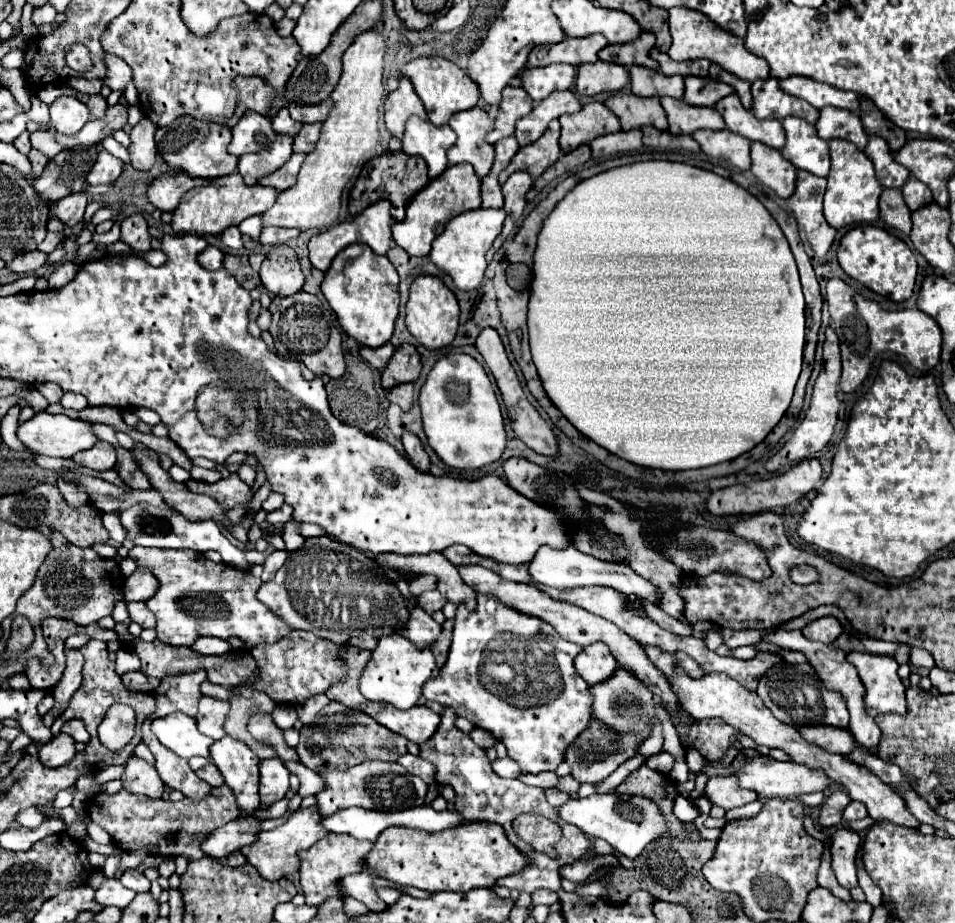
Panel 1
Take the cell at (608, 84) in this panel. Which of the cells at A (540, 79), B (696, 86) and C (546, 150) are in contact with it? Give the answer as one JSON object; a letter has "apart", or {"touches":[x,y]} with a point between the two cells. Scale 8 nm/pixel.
{"A":{"touches":[575,74]},"B":"apart","C":"apart"}

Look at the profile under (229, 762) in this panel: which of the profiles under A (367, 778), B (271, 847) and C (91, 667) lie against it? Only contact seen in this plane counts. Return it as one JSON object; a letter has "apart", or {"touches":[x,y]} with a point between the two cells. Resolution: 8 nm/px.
{"A":"apart","B":"apart","C":"apart"}

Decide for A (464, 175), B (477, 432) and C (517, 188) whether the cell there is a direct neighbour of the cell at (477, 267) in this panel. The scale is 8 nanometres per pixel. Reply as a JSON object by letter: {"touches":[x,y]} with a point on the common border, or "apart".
{"A":{"touches":[447,223]},"B":"apart","C":{"touches":[497,235]}}

